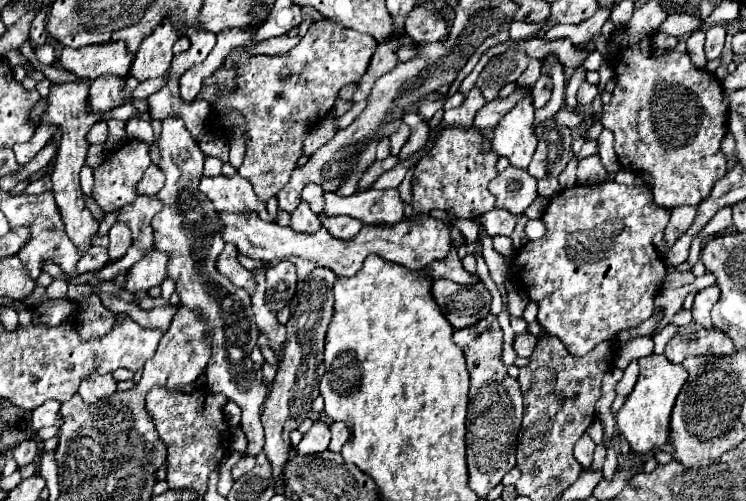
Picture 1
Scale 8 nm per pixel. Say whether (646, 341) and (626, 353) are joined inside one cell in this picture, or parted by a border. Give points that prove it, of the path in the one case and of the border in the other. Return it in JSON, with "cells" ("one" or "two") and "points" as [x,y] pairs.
{"cells":"one","points":[[636,345]]}

